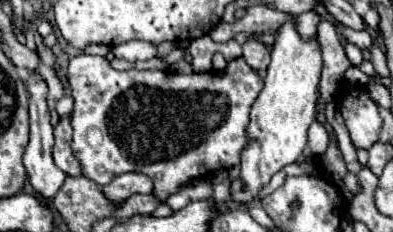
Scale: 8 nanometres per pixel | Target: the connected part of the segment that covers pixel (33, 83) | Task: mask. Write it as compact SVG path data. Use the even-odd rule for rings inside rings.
M31 74L27 80L27 90L29 90L29 116L31 116L31 134L29 134L29 144L25 148L25 170L27 170L27 178L35 190L35 194L39 198L43 198L45 202L49 202L57 190L61 188L65 174L55 166L55 162L51 160L51 144L53 144L53 126L49 124L49 110L45 104L45 92L47 86L43 84L43 80L39 80L37 74Z

